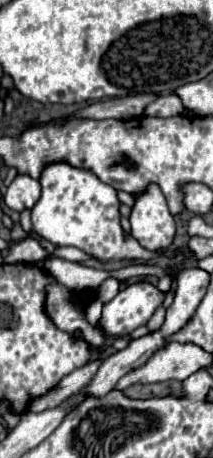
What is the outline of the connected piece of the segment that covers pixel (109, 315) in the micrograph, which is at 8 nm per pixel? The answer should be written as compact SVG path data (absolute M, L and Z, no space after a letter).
M147 279L129 283L109 303L103 303L99 331L103 337L125 337L137 327L147 325L163 299L165 293Z

